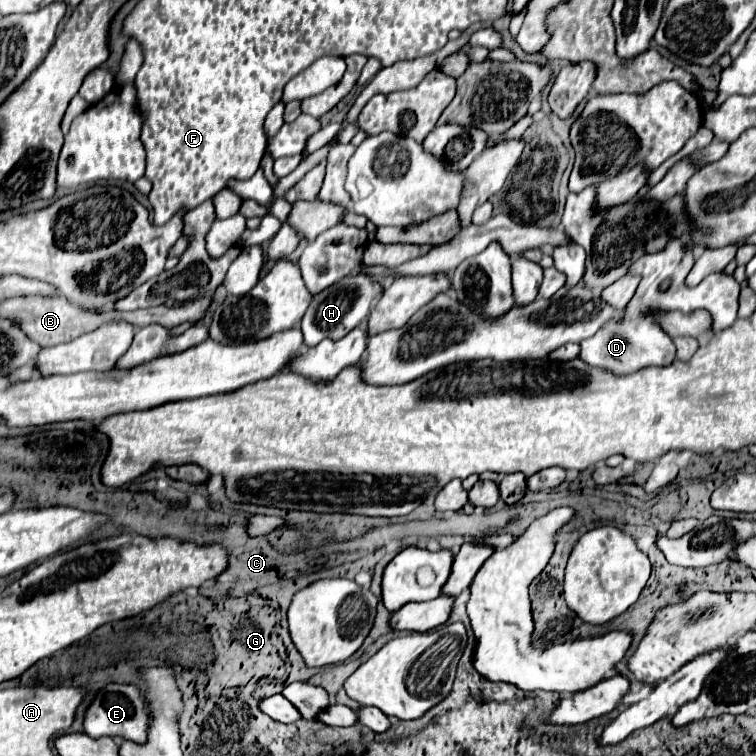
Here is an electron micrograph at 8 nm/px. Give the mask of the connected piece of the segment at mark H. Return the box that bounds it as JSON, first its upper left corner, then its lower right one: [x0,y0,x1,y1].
[301,271,383,347]

